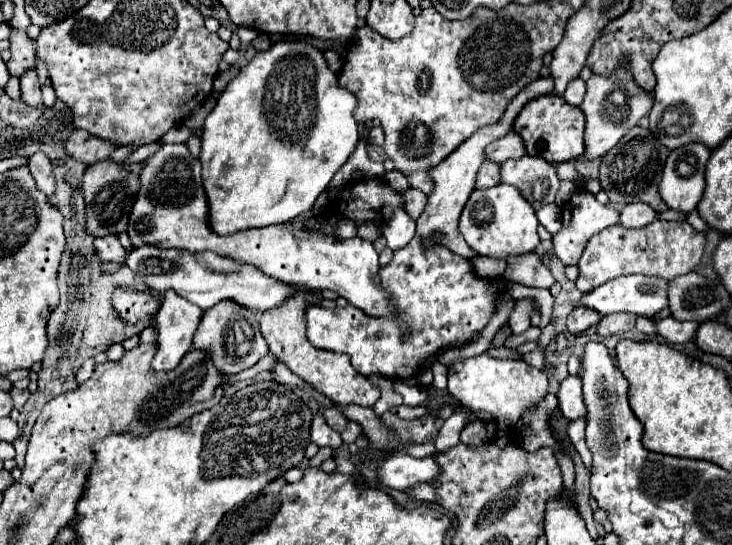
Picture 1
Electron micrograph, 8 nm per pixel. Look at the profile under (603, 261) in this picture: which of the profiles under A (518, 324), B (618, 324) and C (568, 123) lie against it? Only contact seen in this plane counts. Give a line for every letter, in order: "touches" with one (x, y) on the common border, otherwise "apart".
A: apart
B: apart
C: apart

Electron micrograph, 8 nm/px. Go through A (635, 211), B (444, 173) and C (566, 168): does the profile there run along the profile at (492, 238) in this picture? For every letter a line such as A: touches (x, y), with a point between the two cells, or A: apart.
A: apart
B: touches (464, 236)
C: apart

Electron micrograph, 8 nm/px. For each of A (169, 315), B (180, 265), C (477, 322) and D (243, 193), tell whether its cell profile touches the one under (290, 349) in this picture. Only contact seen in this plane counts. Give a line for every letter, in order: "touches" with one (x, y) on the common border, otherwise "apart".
A: apart
B: touches (279, 305)
C: touches (328, 349)
D: apart

